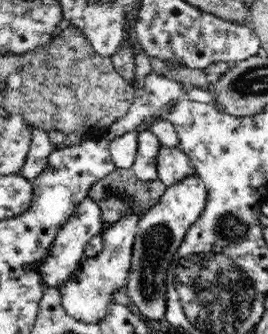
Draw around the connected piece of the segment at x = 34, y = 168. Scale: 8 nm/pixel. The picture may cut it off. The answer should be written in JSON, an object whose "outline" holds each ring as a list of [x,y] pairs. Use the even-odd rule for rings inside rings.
{"outline":[[[30,126],[32,140],[27,154],[27,159],[21,168],[19,175],[25,176],[27,180],[33,181],[45,171],[48,155],[52,152],[53,146],[45,130],[39,126]]]}

